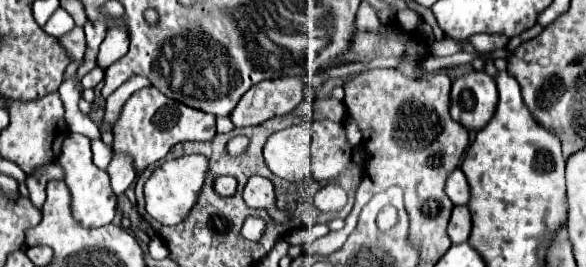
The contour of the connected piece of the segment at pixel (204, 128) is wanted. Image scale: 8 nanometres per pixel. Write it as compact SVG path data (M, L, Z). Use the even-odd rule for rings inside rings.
M154 87L136 91L124 105L114 129L114 153L128 153L134 159L136 171L144 171L148 165L166 157L170 147L182 141L210 141L216 135L214 117L210 113L186 107L174 99L168 99Z

